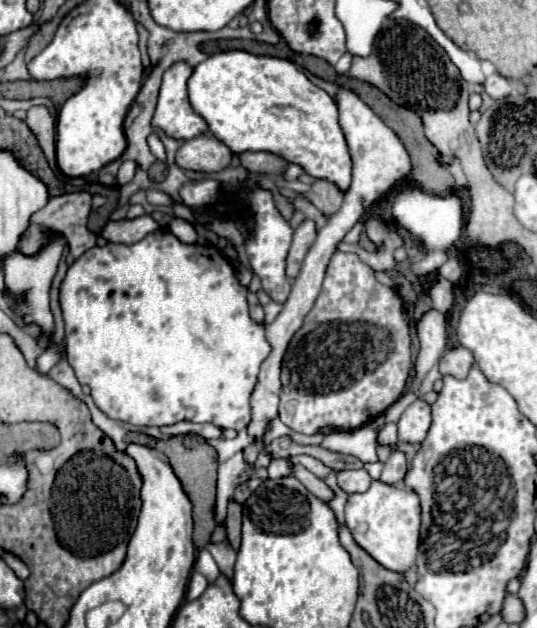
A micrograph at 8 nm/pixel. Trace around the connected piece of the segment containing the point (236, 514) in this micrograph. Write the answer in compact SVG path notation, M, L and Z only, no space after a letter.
M232 500L228 506L228 514L226 514L226 534L228 534L230 546L236 552L240 548L240 518L242 518L242 506Z

